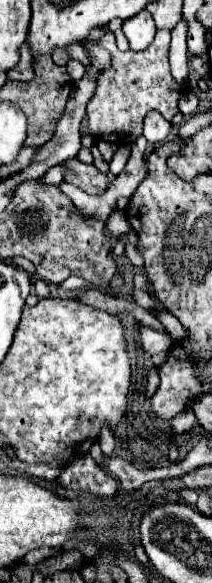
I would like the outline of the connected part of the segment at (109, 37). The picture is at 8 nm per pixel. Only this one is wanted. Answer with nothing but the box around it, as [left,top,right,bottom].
[87,30,189,144]

